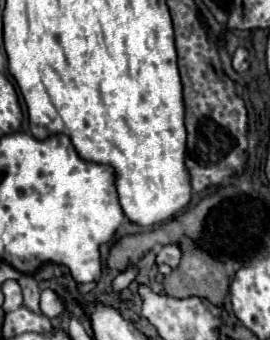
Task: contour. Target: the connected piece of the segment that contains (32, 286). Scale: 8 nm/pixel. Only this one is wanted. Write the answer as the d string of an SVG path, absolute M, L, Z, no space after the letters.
M24 275L18 279L18 285L22 287L22 295L24 295L24 305L32 311L40 311L38 309L38 299L40 299L40 289L34 281L34 277L30 275Z

